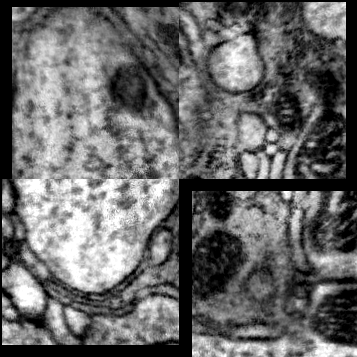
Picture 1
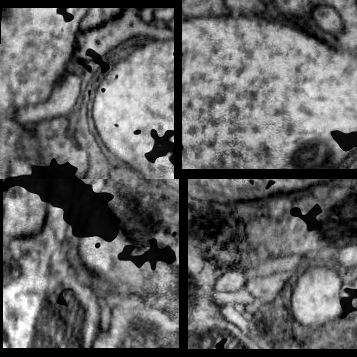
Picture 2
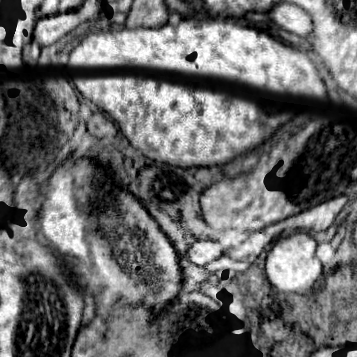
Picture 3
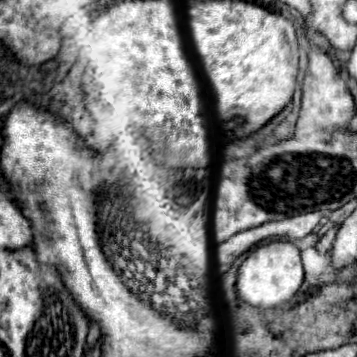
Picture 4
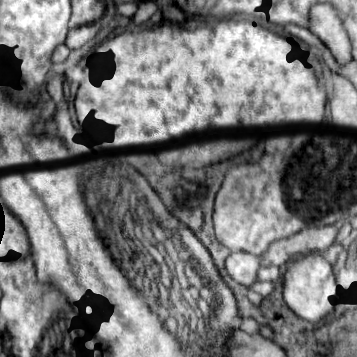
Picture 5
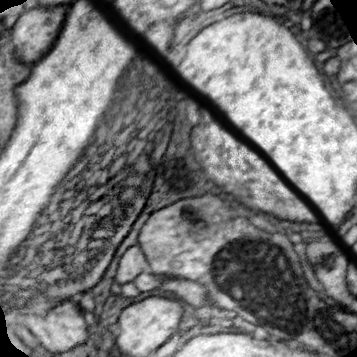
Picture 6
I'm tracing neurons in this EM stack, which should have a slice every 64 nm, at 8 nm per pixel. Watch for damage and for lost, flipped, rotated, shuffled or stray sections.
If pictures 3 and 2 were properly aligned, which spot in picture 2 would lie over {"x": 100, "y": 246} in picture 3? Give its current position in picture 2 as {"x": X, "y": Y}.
{"x": 124, "y": 276}

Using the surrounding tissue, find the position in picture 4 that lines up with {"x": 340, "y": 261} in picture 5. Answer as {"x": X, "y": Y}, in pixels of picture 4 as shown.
{"x": 310, "y": 251}

